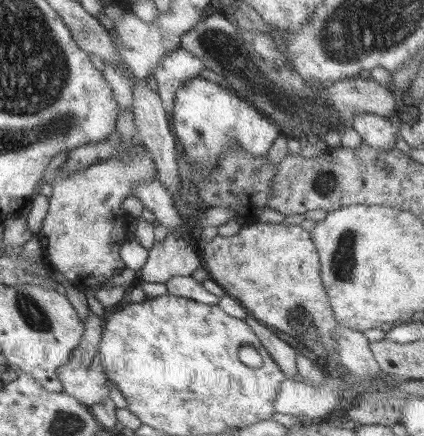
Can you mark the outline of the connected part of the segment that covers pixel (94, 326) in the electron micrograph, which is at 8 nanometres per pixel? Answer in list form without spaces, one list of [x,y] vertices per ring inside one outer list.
[[[89,309],[80,344],[72,352],[70,361],[59,367],[57,371],[57,376],[59,376],[61,384],[63,384],[63,392],[67,393],[67,395],[70,395],[79,401],[79,403],[82,403],[87,407],[91,407],[93,404],[105,402],[110,394],[110,387],[107,383],[107,374],[105,374],[105,370],[103,370],[100,350],[98,349],[98,345],[101,343],[104,320],[104,318],[98,317]]]

